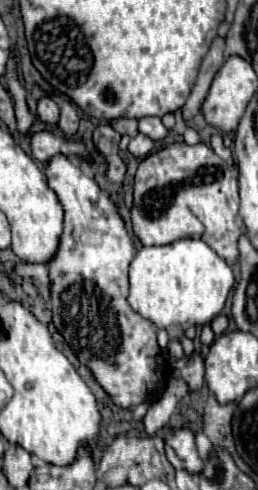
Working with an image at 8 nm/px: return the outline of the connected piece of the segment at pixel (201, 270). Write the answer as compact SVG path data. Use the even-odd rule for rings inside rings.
M178 239L170 245L160 247L142 247L134 261L130 263L130 307L142 317L154 321L158 327L164 327L172 339L180 339L190 325L206 325L220 315L228 299L230 289L234 287L234 271L226 259L222 259L210 245L202 239Z

